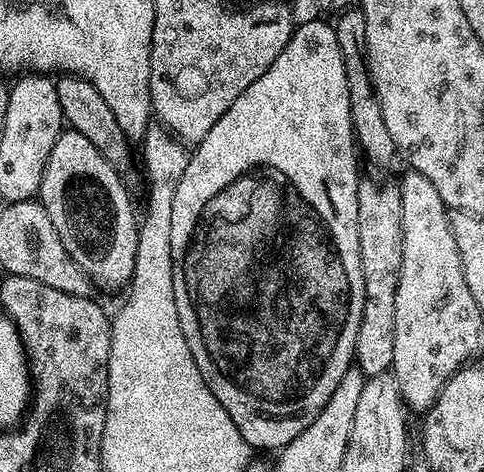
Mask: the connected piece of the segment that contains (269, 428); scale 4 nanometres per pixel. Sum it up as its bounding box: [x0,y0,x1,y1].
[171,22,365,452]

